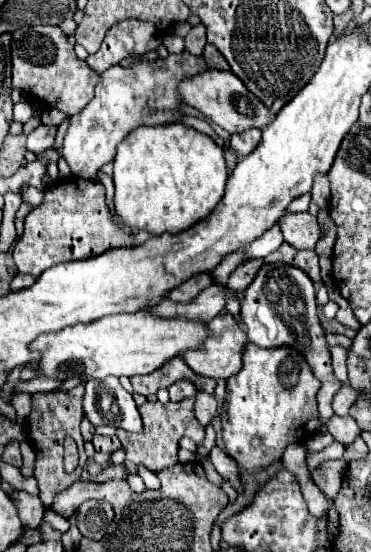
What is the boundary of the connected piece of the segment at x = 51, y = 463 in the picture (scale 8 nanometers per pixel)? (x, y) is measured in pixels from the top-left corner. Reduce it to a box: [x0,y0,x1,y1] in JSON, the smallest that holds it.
[27,384,87,506]

